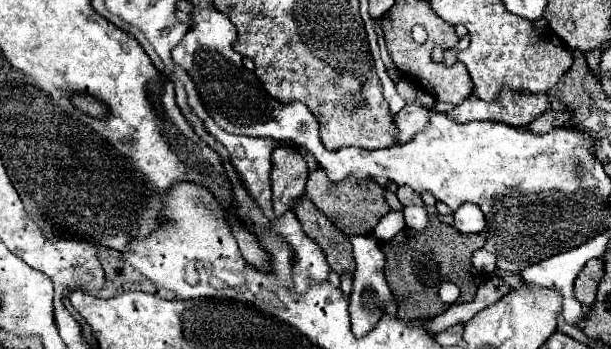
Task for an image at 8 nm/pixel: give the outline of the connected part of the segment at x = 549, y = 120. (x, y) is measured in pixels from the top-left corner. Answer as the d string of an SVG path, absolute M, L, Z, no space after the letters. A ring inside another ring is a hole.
M546 110L540 118L536 118L534 122L528 124L528 130L534 134L546 134L550 130L554 130L556 126L564 126L566 124L566 114L558 114L554 110Z

